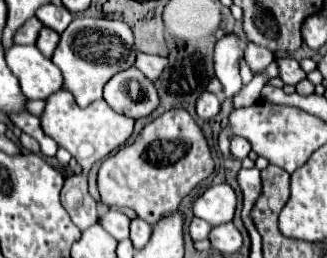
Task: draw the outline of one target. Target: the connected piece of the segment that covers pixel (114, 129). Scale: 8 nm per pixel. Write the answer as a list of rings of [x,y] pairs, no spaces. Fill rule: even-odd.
[[[61,89],[55,95],[51,95],[51,99],[47,99],[47,107],[41,115],[41,127],[45,135],[55,139],[57,145],[65,145],[81,165],[87,163],[83,171],[89,171],[89,163],[95,163],[101,159],[99,149],[103,149],[103,159],[105,159],[111,151],[125,145],[133,133],[133,125],[135,125],[135,119],[113,111],[103,99],[91,103],[85,109],[79,107],[75,103],[75,97],[67,89]],[[79,149],[91,149],[91,151],[87,151],[89,155],[83,155],[83,151]]]

